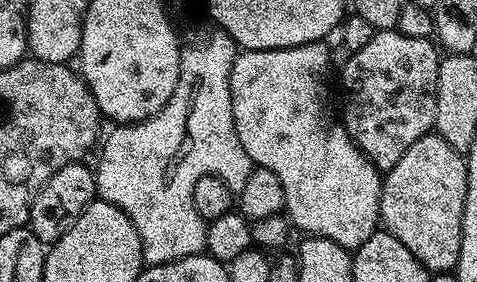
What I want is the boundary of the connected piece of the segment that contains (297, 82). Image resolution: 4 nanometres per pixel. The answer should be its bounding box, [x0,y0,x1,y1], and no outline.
[230,42,383,252]

